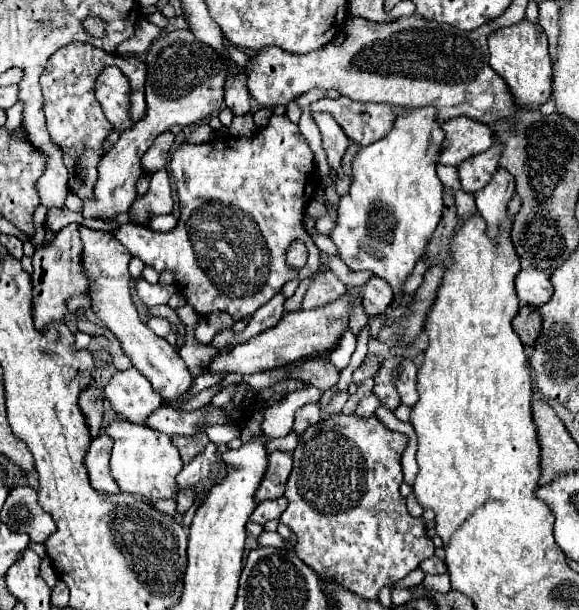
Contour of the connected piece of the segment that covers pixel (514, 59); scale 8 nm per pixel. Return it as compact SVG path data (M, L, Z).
M524 19L512 27L504 27L490 33L488 47L490 47L490 67L506 81L516 107L528 109L528 107L542 105L550 99L554 69L552 69L552 59L548 55L548 41L542 27L536 27L534 23Z

